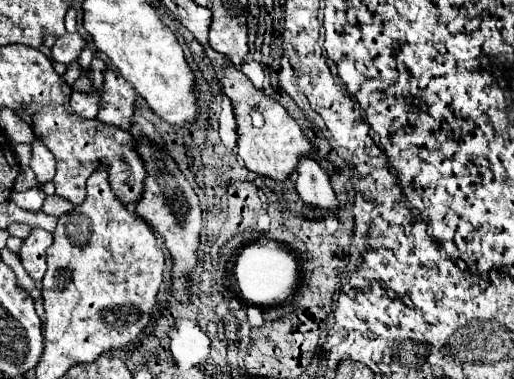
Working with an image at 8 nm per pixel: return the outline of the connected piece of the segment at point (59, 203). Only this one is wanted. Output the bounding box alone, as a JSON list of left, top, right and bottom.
[43,194,75,218]

